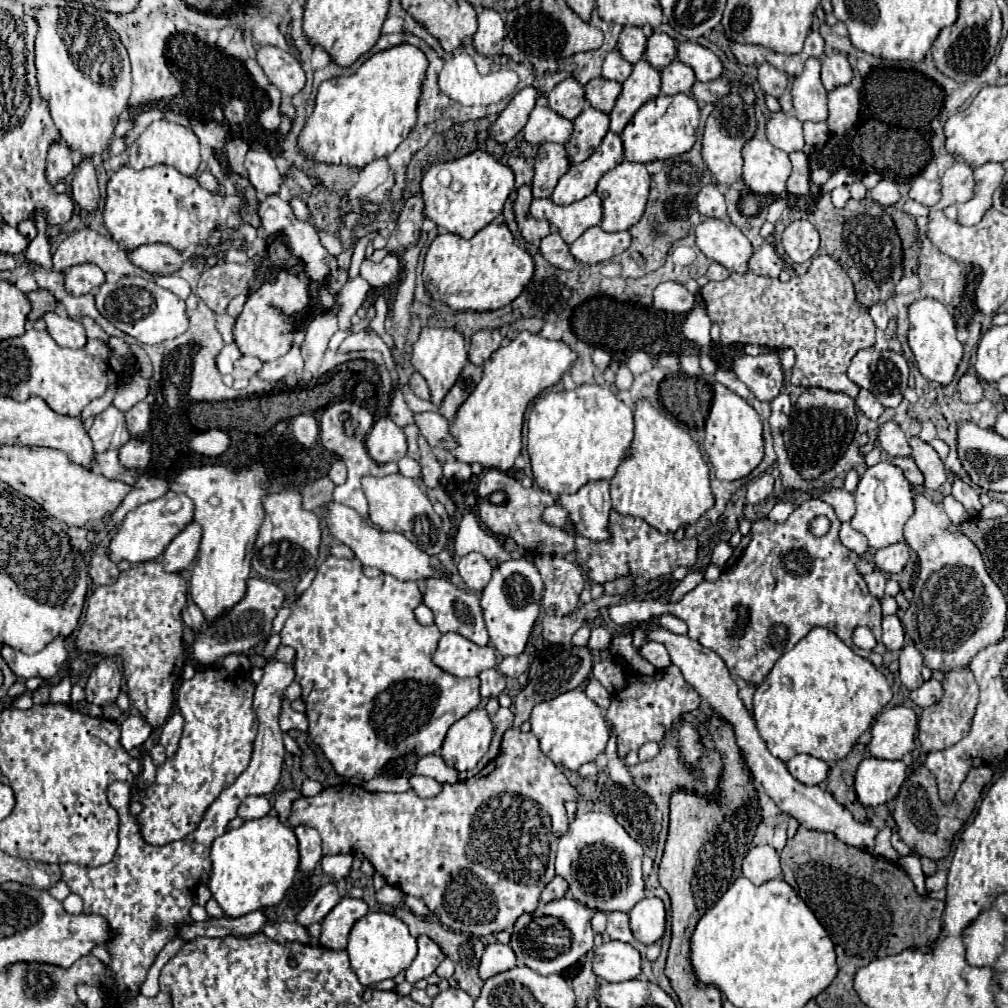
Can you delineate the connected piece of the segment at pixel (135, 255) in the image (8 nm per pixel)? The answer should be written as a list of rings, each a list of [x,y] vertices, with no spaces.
[[[144,245],[130,251],[128,259],[152,275],[176,273],[184,263],[184,255],[170,245]]]

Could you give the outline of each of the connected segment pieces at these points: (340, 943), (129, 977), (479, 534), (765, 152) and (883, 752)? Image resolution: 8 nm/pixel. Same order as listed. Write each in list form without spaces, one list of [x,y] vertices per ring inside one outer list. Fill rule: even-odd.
[[[344,897],[340,903],[324,917],[320,945],[328,949],[346,949],[348,933],[352,925],[368,913],[368,905],[362,899]]]
[[[280,645],[274,657],[266,663],[264,677],[254,693],[254,711],[258,715],[260,727],[254,741],[252,761],[248,769],[236,779],[236,783],[216,797],[216,801],[208,807],[208,813],[204,813],[204,821],[200,821],[200,825],[188,837],[160,847],[148,845],[144,837],[140,837],[140,823],[128,811],[128,783],[112,783],[108,789],[108,801],[120,815],[120,847],[114,859],[100,867],[80,867],[74,863],[60,865],[62,881],[72,893],[84,899],[84,913],[98,913],[106,917],[112,929],[112,939],[108,943],[112,963],[108,969],[114,973],[118,987],[110,993],[110,1001],[120,1001],[120,997],[124,997],[126,1003],[130,997],[134,997],[140,991],[146,971],[160,949],[176,937],[180,925],[190,923],[190,907],[194,903],[192,887],[196,889],[200,877],[212,869],[212,841],[220,837],[226,831],[228,821],[236,817],[240,801],[248,795],[264,795],[274,791],[286,753],[278,719],[284,691],[294,681],[294,659],[296,651],[292,647]],[[154,925],[160,929],[154,929]]]
[[[466,513],[462,517],[462,521],[458,523],[458,531],[454,537],[454,549],[460,557],[464,557],[466,553],[478,551],[486,559],[496,559],[496,561],[510,559],[510,553],[506,553],[502,549],[502,545],[496,541],[496,537],[480,529],[478,517],[474,513]]]
[[[750,139],[744,149],[744,183],[758,195],[788,195],[786,181],[792,173],[788,153],[776,149],[766,139]]]
[[[906,705],[882,711],[872,725],[872,741],[868,751],[878,759],[902,759],[914,751],[916,713]]]

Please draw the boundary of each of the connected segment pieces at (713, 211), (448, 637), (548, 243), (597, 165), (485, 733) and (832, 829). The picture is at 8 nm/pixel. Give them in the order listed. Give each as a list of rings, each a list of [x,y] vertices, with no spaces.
[[[706,185],[698,193],[698,211],[702,217],[712,217],[712,219],[724,219],[726,217],[726,203],[724,195],[720,193],[718,185]]]
[[[444,633],[434,663],[456,677],[476,677],[480,671],[496,667],[496,655],[490,645],[480,647],[458,633]]]
[[[552,231],[548,237],[542,239],[540,243],[540,253],[544,255],[546,261],[550,261],[554,267],[558,269],[564,269],[564,271],[570,271],[576,267],[576,259],[572,257],[570,253],[570,247],[568,243],[560,237],[560,233]]]
[[[608,131],[602,145],[586,161],[582,161],[580,165],[572,165],[568,173],[558,181],[552,193],[552,201],[558,205],[568,205],[578,199],[584,199],[596,189],[600,177],[622,161],[622,137],[618,133]]]
[[[474,709],[458,719],[440,749],[440,757],[456,767],[456,771],[468,771],[476,767],[480,757],[488,751],[494,735],[494,725],[484,709]]]
[[[650,625],[650,639],[652,641],[660,641],[666,645],[670,657],[672,657],[672,663],[682,671],[684,679],[696,689],[696,693],[706,699],[710,703],[710,707],[714,709],[714,713],[718,713],[724,721],[728,721],[732,727],[734,727],[734,733],[736,733],[736,743],[738,747],[742,749],[742,755],[744,755],[744,761],[748,765],[748,769],[752,771],[754,775],[754,781],[758,785],[762,785],[762,789],[772,797],[772,801],[784,811],[784,813],[790,813],[792,817],[796,817],[800,821],[802,827],[806,829],[816,829],[816,831],[828,831],[828,833],[834,833],[838,839],[842,839],[844,843],[848,845],[854,845],[854,847],[860,847],[864,851],[872,851],[874,849],[874,837],[878,833],[876,827],[872,827],[870,823],[858,823],[852,813],[842,807],[828,791],[820,789],[820,787],[810,787],[810,785],[804,785],[800,781],[796,781],[786,765],[774,757],[764,739],[760,737],[750,713],[746,711],[742,699],[738,697],[738,685],[734,683],[734,679],[730,677],[724,661],[710,649],[702,647],[698,641],[690,639],[688,635],[674,635],[658,625]]]

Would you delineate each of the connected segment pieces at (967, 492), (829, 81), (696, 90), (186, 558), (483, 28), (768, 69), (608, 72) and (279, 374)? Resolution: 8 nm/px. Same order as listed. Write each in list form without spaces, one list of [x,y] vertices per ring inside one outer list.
[[[956,479],[956,481],[954,481],[954,485],[952,485],[952,495],[966,507],[966,511],[968,511],[972,517],[976,517],[976,515],[980,513],[982,505],[980,505],[980,497],[978,497],[976,489],[972,489],[972,487],[970,487],[968,483],[964,483],[962,479]]]
[[[832,53],[830,57],[822,59],[822,83],[826,91],[834,87],[846,85],[852,81],[852,67],[844,53]]]
[[[694,83],[694,87],[692,87],[692,95],[694,95],[694,99],[696,101],[700,101],[700,103],[708,103],[708,101],[714,101],[714,95],[710,93],[710,89],[708,89],[708,83]]]
[[[190,523],[166,547],[166,551],[162,555],[164,557],[162,559],[162,567],[168,573],[180,573],[180,571],[184,571],[196,559],[198,545],[200,545],[200,537],[202,537],[200,525],[198,523]]]
[[[482,9],[478,13],[478,31],[474,35],[474,47],[482,55],[496,55],[504,41],[504,21],[494,9]]]
[[[764,63],[758,67],[758,83],[766,95],[780,97],[788,85],[788,75],[778,71],[776,67]]]
[[[614,49],[606,55],[604,59],[604,67],[602,67],[602,77],[604,79],[612,79],[618,83],[624,83],[628,79],[628,75],[632,73],[632,65],[628,65],[628,61],[624,61],[624,57],[620,57],[620,51]]]
[[[292,347],[290,353],[286,353],[284,357],[276,359],[272,363],[264,363],[264,367],[258,375],[266,381],[280,381],[286,377],[298,381],[302,377],[302,369],[304,369],[304,359],[302,359],[298,347]]]

